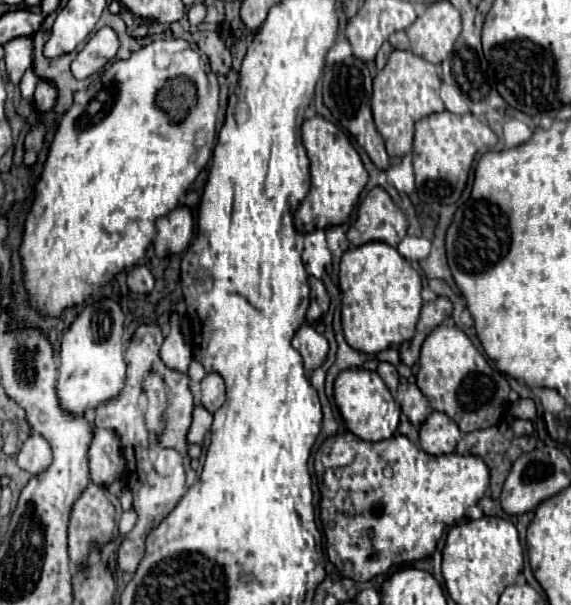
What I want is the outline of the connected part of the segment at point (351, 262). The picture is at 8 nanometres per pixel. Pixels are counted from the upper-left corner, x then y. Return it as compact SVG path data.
M366 243L342 255L342 327L346 343L362 353L374 355L392 345L412 339L422 309L422 279L412 265L386 243Z

